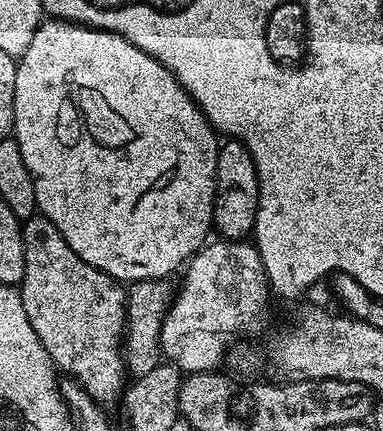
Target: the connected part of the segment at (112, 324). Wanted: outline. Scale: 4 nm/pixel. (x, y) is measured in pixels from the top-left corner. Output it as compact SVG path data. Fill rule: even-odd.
M33 217L23 224L24 256L26 269L24 281L18 290L22 297L22 305L26 309L26 317L30 317L30 325L34 325L34 333L42 341L46 353L50 353L52 362L61 372L67 373L80 384L86 393L98 404L109 405L121 398L125 390L126 368L122 340L128 318L128 296L126 287L119 279L112 279L106 273L94 269L94 265L86 265L70 245L58 233L56 226L49 219Z

